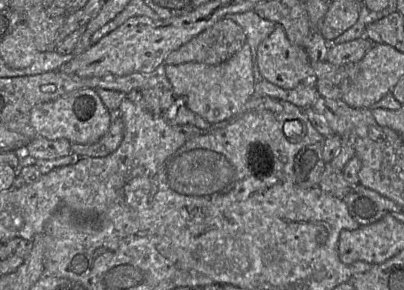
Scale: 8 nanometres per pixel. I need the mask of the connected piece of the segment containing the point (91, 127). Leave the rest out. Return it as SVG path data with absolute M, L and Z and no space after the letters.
M82 88L55 100L36 105L30 112L30 123L37 136L49 140L64 138L73 143L98 141L111 124L110 111L106 108L95 89Z

